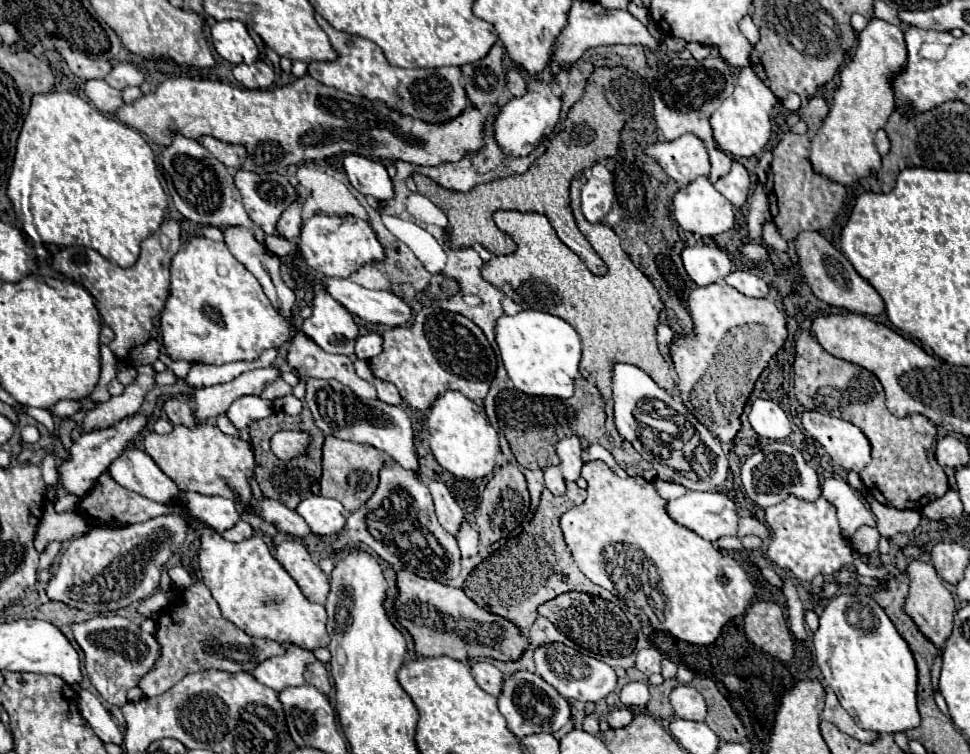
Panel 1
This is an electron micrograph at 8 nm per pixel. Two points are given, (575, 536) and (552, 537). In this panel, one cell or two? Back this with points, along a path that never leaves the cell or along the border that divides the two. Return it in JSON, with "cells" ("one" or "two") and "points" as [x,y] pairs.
{"cells":"two","points":[[587,490],[584,503],[568,510],[560,518],[560,528],[578,568],[594,584],[602,586],[602,588],[615,594],[618,603]]}

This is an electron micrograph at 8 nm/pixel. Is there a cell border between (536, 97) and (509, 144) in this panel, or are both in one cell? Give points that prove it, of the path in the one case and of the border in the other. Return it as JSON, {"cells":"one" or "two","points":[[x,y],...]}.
{"cells":"one","points":[[541,122]]}

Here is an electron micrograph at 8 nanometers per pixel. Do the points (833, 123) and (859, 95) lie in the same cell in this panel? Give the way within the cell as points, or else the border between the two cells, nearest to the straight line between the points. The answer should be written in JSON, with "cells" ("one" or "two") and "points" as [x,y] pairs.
{"cells":"one","points":[[857,119]]}

